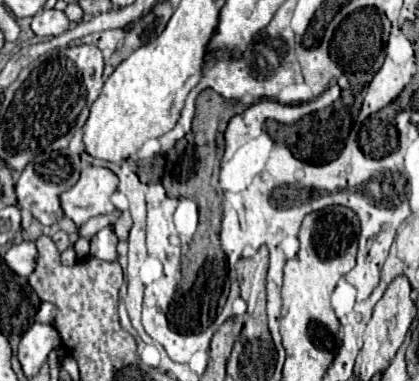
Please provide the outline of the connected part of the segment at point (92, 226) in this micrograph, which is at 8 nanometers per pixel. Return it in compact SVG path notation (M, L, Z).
M114 210L112 214L106 214L106 216L94 216L94 218L90 218L84 226L80 226L78 236L86 238L86 240L90 240L98 230L102 230L102 228L104 228L104 226L108 226L108 224L114 224L118 216L120 216L120 210Z

